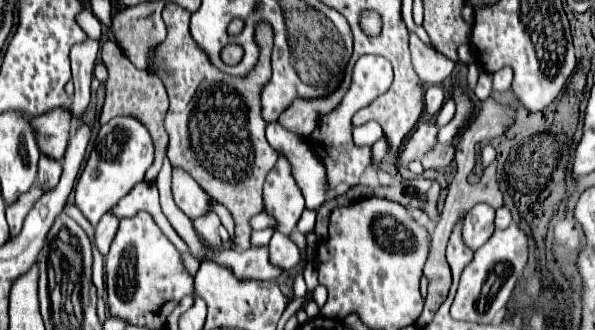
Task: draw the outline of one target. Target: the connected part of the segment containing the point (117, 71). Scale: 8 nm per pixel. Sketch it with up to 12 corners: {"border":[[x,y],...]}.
{"border":[[115,42],[101,46],[107,66],[98,121],[135,116],[149,128],[155,180],[169,142],[167,90],[135,68]]}

